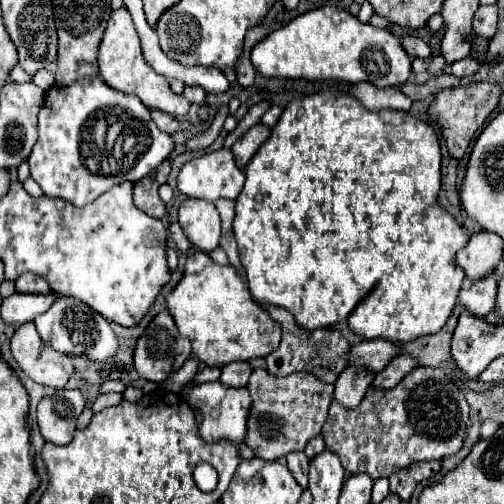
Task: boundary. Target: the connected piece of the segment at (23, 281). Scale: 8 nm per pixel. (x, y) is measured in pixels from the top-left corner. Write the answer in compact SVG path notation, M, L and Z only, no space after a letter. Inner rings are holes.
M25 272L23 276L19 276L15 280L17 292L25 292L25 294L43 294L49 292L49 284L47 280L43 280L41 276L35 276L33 272Z

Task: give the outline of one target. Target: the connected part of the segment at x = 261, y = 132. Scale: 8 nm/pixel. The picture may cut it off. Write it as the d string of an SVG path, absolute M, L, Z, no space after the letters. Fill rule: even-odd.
M255 124L251 126L235 144L233 144L233 156L235 156L235 164L237 168L245 168L247 162L253 158L253 154L259 150L259 146L269 138L269 128L263 124Z

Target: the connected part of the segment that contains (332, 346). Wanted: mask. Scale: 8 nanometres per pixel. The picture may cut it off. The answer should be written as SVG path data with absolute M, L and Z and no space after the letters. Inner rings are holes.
M265 306L265 310L283 328L283 338L281 338L279 348L265 358L267 372L271 372L273 376L287 376L293 372L313 372L313 376L317 376L319 380L323 380L327 384L335 384L339 374L347 368L347 348L351 348L351 344L341 336L341 332L331 330L331 328L321 328L311 334L309 330L299 328L299 324L291 316L291 312L277 308L277 306Z

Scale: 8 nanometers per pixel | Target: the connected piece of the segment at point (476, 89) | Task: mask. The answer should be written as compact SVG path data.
M473 82L473 84L461 86L461 88L445 88L435 96L433 106L429 108L429 118L441 126L449 156L455 162L463 160L475 132L483 126L483 122L497 108L501 94L503 94L503 88L495 82Z

